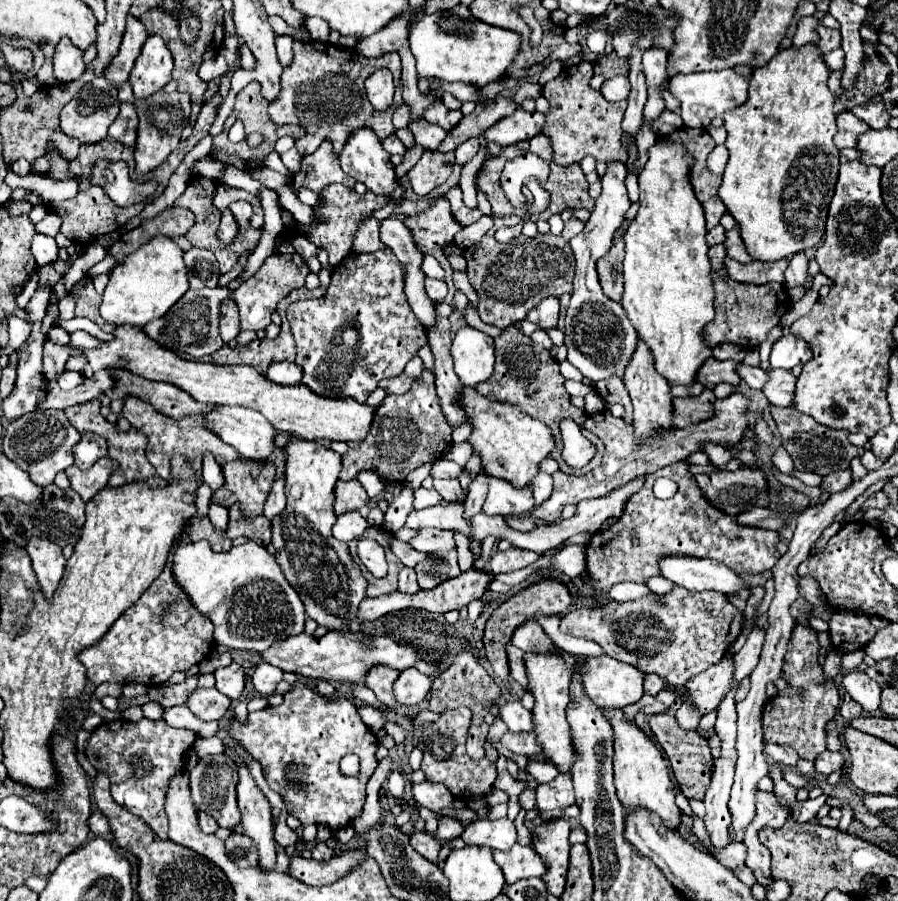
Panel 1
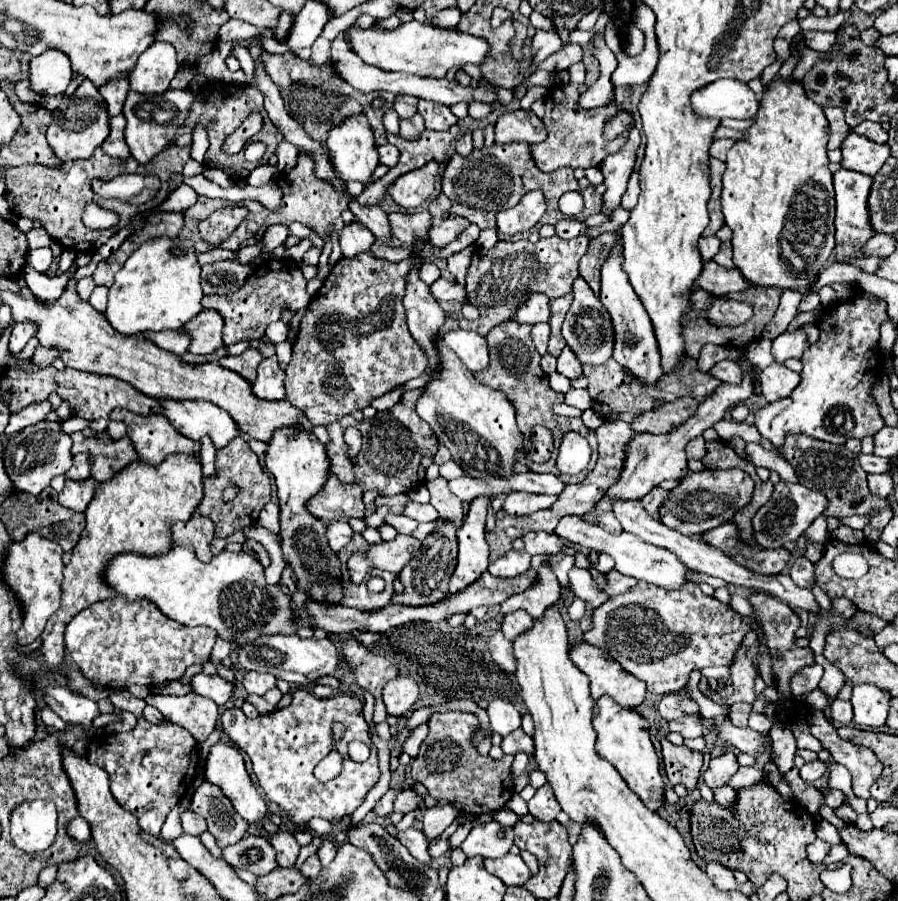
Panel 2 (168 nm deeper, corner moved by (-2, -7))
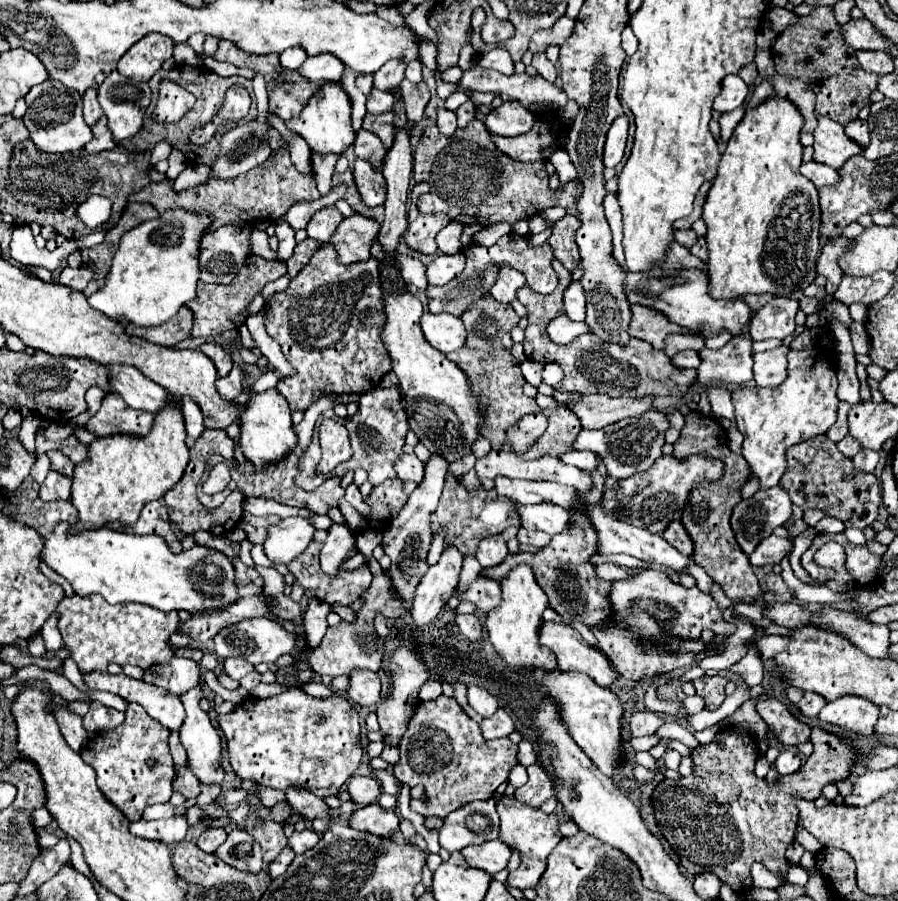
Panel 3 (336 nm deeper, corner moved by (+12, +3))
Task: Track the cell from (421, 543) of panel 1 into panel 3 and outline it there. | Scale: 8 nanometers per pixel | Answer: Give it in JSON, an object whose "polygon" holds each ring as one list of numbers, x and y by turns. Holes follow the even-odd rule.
{"polygon":[[333,525,321,549,321,569,329,575,341,573,341,565,357,549,357,537,345,525]]}

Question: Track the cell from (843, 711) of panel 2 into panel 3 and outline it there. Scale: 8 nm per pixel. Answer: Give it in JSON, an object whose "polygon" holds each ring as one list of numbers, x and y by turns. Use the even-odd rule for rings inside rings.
{"polygon":[[805,693,803,699,799,701,799,709,801,709,801,713,807,715,807,717,817,717,819,709,825,707,825,703,827,703,825,697,821,697,819,693]]}

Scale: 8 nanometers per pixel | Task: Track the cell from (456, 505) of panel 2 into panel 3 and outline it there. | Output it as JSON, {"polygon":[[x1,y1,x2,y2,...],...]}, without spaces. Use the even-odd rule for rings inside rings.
{"polygon":[[403,453,395,461,395,471,397,471,401,481,415,481,419,485,423,481,423,477,425,477,425,463,419,461,417,455]]}

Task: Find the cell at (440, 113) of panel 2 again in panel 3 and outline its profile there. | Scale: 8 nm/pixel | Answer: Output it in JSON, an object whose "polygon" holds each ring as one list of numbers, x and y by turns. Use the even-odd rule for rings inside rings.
{"polygon":[[407,79,399,85,401,101,405,105,405,115,409,121,421,121,425,107,429,103,429,89,427,85,413,85]]}

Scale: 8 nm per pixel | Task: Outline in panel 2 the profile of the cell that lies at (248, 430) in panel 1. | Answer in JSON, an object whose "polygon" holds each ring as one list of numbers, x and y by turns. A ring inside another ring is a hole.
{"polygon":[[159,399,159,407,163,417,167,417,169,423,187,439,199,441,203,435,209,435,215,447,225,447,239,435,239,429,235,427,231,415,209,401]]}

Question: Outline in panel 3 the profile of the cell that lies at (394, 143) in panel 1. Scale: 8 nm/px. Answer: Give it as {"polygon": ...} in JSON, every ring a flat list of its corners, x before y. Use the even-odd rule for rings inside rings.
{"polygon":[[361,129,357,133,357,139,353,143,353,149,355,149,355,155,359,159,365,159,369,163,373,163,373,167,381,167,383,165,383,159,385,159,385,149,381,145,381,139,375,137,375,133,371,131,365,131]]}

